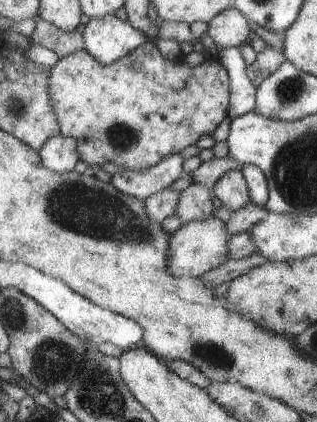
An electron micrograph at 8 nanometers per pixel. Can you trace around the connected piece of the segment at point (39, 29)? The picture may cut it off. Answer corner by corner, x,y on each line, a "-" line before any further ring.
41,19
30,36
33,44
44,46
58,54
60,58
84,49
82,30
64,31

